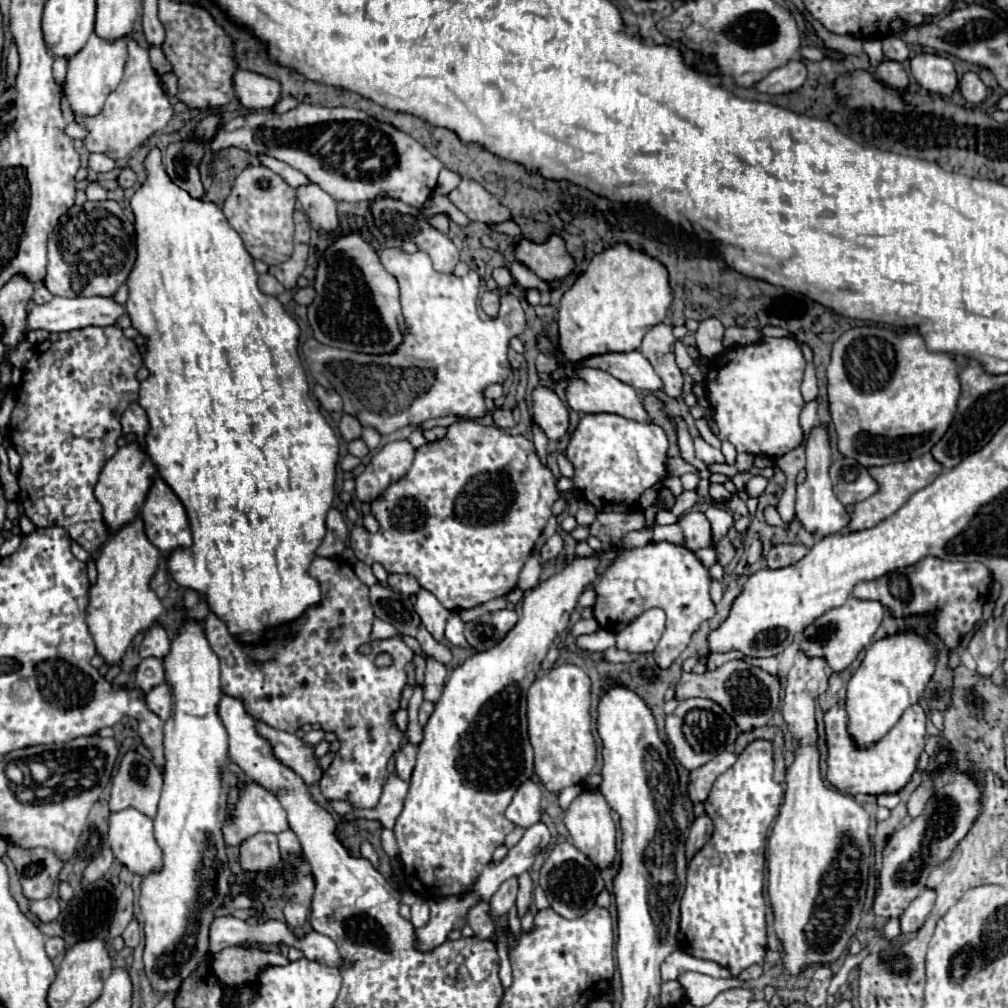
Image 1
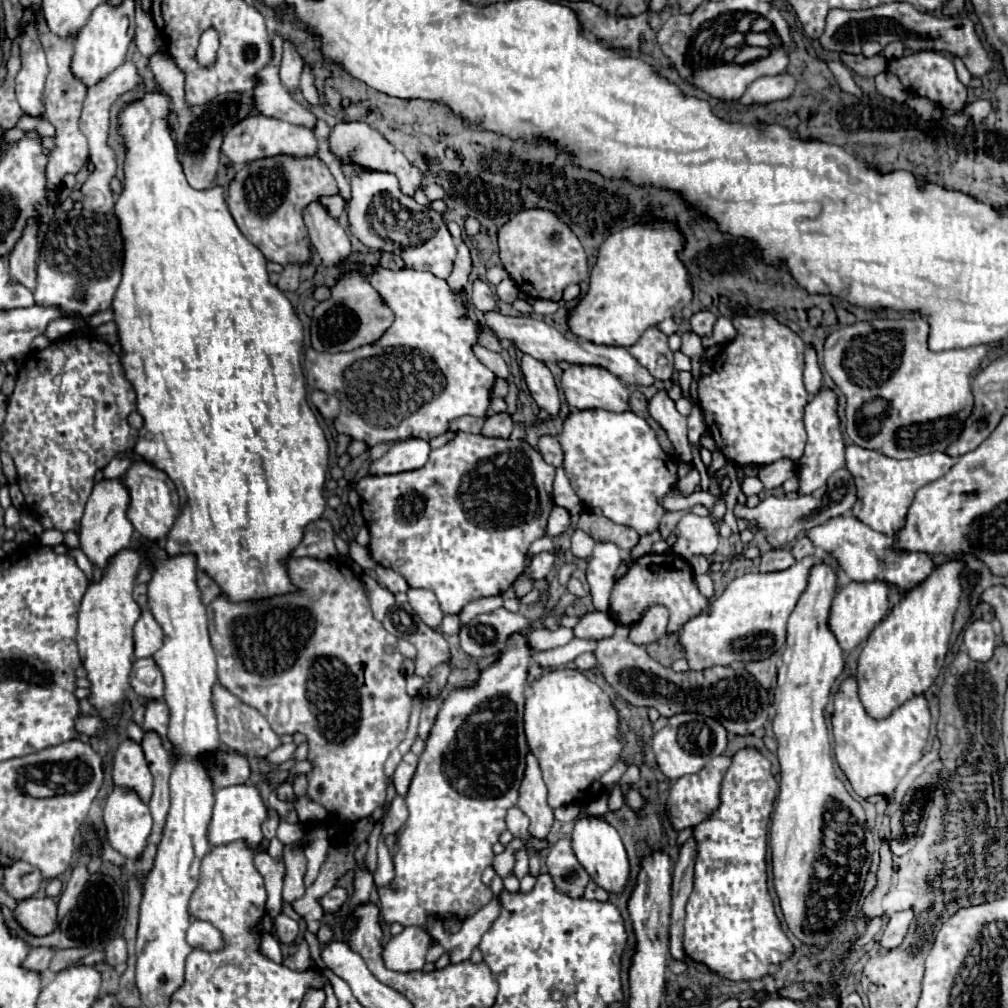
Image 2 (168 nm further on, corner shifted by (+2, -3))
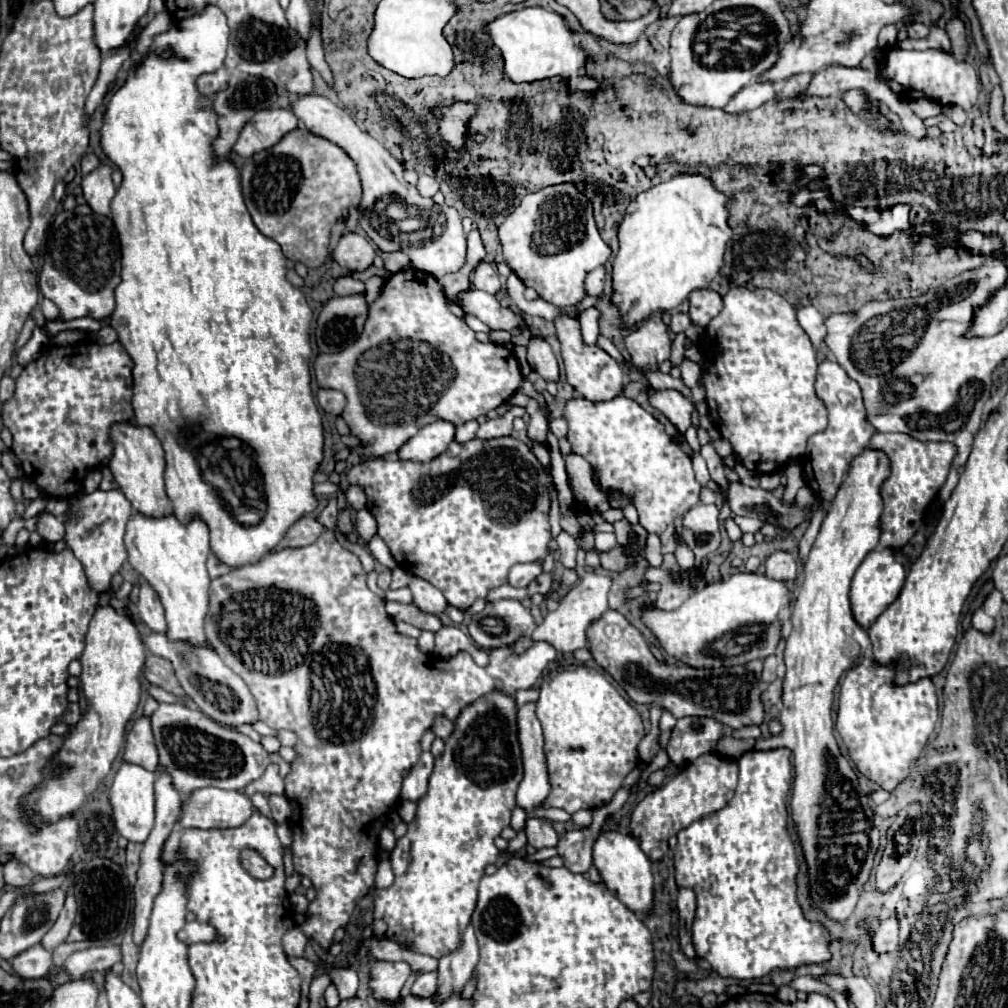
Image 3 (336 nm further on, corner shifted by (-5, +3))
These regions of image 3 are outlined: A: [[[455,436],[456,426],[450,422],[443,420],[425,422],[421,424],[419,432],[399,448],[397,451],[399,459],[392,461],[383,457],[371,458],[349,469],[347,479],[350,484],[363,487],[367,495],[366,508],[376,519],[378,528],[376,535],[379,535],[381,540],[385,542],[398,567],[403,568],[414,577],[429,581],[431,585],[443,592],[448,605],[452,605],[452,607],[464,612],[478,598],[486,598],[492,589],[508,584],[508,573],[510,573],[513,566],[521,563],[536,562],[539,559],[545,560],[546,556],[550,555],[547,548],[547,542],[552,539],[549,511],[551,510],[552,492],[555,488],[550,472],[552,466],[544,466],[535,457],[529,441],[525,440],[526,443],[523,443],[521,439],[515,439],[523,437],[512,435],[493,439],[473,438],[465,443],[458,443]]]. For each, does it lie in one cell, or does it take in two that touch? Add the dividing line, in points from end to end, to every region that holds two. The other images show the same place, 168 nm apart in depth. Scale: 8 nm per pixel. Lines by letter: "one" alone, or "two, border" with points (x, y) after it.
A: two, border (454, 438), (444, 450), (428, 462), (398, 459)

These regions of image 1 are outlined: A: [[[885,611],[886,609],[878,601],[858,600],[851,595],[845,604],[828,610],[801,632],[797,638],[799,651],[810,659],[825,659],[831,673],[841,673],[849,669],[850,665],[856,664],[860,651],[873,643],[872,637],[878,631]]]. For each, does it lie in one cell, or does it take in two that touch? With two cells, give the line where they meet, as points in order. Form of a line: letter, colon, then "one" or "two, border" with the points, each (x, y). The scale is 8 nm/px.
A: one

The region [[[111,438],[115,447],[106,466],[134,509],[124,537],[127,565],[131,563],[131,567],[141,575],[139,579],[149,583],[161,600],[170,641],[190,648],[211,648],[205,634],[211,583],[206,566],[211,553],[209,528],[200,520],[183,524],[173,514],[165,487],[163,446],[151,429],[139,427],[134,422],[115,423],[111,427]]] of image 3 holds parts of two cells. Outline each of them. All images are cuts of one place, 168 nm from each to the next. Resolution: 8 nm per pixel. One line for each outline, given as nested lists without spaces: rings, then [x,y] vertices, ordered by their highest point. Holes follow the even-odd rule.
[[[134,422],[115,423],[111,427],[111,438],[115,447],[106,466],[113,473],[114,481],[133,506],[134,512],[153,518],[173,514],[172,504],[165,487],[164,450],[153,431],[148,427],[139,427]]]
[[[134,512],[127,523],[124,543],[128,553],[127,565],[131,563],[131,567],[141,575],[139,579],[151,585],[163,604],[168,626],[166,634],[170,641],[183,643],[190,648],[211,648],[205,634],[205,616],[209,611],[211,583],[206,566],[211,553],[207,524],[200,520],[183,524],[179,522],[175,514],[153,518]]]

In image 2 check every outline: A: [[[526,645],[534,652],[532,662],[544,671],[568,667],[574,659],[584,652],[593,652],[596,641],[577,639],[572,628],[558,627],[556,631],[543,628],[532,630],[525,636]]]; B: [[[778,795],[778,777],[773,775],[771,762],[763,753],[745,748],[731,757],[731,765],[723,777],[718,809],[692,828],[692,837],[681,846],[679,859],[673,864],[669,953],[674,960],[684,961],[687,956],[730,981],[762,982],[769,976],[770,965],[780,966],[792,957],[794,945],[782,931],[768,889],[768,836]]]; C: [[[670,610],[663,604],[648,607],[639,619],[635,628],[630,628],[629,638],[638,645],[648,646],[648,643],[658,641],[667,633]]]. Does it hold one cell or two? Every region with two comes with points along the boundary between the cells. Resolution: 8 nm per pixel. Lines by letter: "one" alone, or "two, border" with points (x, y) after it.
A: two, border (575, 638), (564, 644), (534, 653)
B: two, border (691, 837), (695, 842), (696, 851), (692, 889), (684, 908), (682, 947), (685, 955)
C: one

